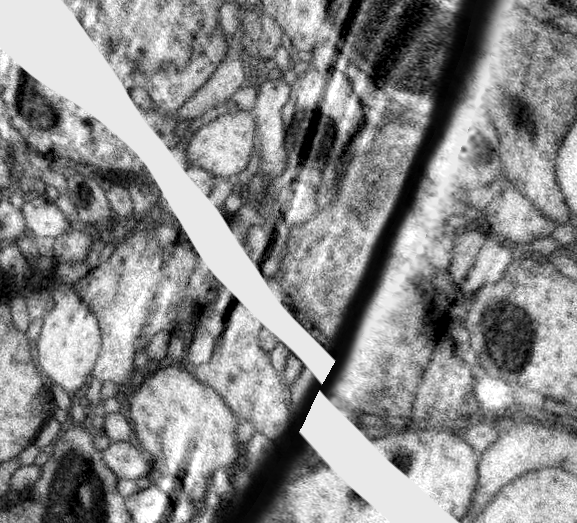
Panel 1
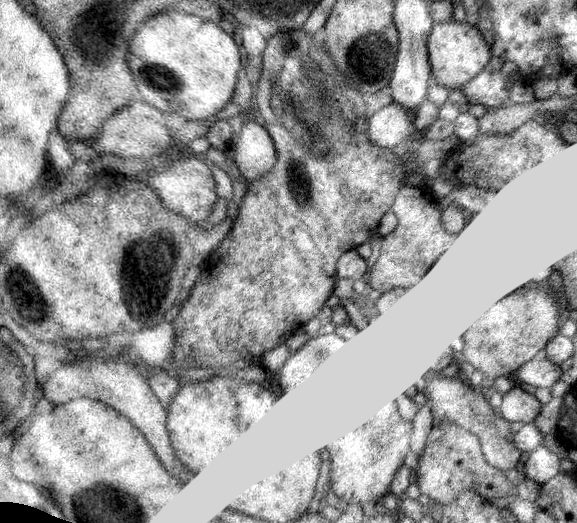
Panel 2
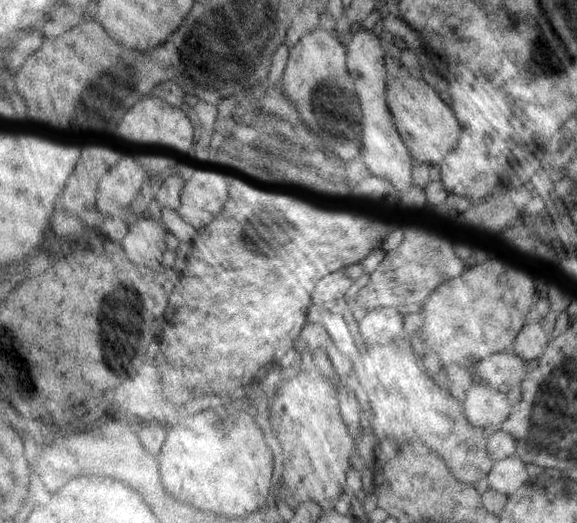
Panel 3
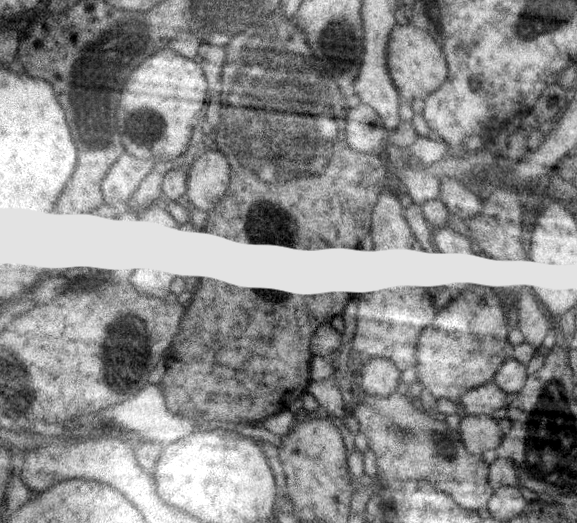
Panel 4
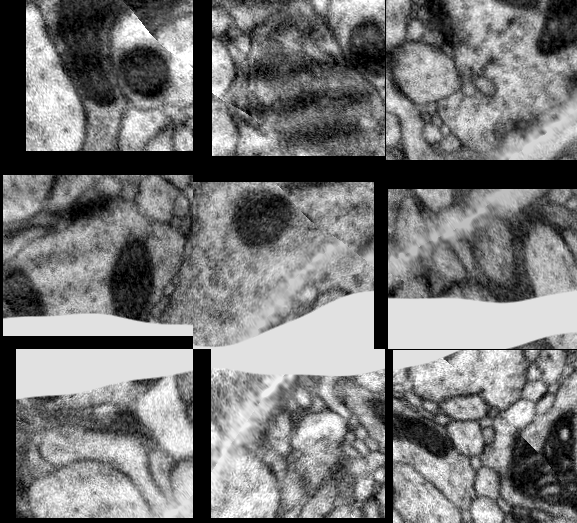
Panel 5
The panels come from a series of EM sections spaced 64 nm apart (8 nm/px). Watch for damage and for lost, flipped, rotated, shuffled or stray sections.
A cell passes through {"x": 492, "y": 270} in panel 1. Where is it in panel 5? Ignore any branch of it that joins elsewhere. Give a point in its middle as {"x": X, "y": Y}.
{"x": 156, "y": 200}

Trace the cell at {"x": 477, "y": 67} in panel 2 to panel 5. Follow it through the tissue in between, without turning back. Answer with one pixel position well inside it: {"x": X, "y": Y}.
{"x": 425, "y": 75}

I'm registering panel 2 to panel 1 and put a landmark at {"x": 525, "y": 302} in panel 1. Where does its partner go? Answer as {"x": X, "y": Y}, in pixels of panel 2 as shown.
{"x": 127, "y": 234}

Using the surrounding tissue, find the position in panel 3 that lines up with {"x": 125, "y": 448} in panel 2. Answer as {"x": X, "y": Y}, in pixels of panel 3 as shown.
{"x": 122, "y": 513}

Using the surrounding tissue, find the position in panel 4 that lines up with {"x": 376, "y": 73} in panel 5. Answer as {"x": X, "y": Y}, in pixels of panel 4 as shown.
{"x": 344, "y": 63}

